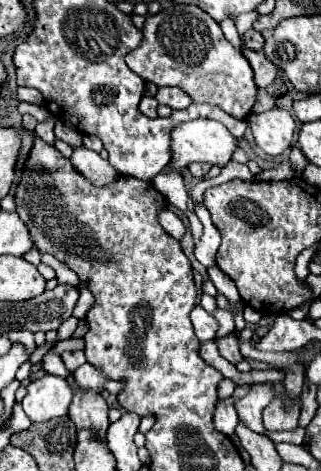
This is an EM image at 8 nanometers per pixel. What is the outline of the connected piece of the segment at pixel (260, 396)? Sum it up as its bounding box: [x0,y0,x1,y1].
[235,383,273,435]

